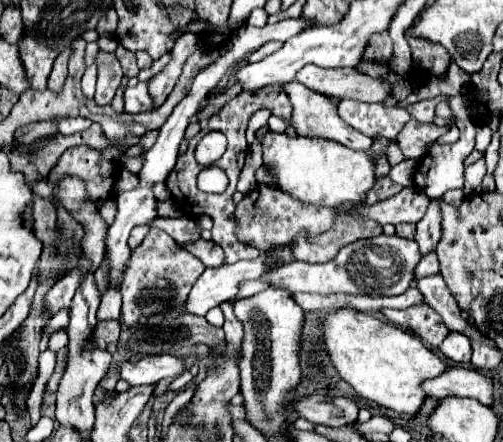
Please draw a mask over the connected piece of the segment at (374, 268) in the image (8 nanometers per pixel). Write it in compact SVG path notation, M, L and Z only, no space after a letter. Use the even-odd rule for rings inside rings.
M376 236L370 240L358 240L354 244L344 246L338 256L326 264L308 264L308 262L292 262L284 264L274 272L260 276L260 280L240 282L238 298L254 296L266 286L274 284L278 288L286 288L292 294L296 292L316 292L316 294L334 294L334 292L350 292L350 294L368 294L368 296L396 296L402 294L410 282L416 264L420 262L420 250L414 240L404 240L398 236ZM370 248L386 250L386 258L376 256Z

